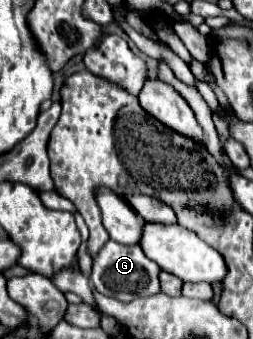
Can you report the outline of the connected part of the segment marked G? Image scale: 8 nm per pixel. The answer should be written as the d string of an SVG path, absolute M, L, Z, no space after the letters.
M110 239L92 259L90 281L102 295L114 297L118 301L132 301L134 297L148 297L160 291L158 273L160 267L152 259L148 259L142 249L138 249L138 245L122 245Z

